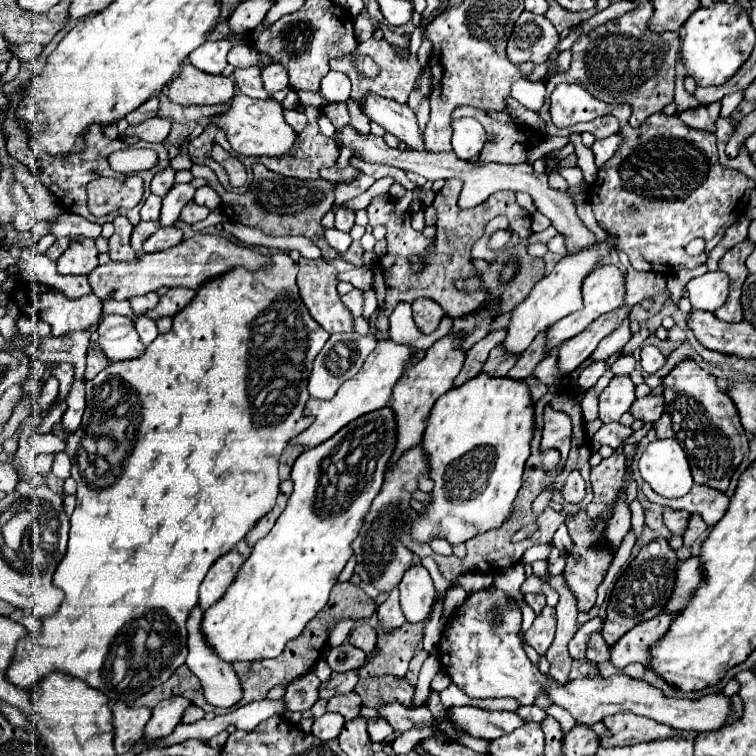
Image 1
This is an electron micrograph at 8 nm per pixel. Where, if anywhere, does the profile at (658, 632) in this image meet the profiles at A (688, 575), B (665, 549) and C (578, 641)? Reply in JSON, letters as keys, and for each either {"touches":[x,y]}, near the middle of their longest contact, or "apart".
{"A":{"touches":[670,611]},"B":{"touches":[635,626]},"C":"apart"}

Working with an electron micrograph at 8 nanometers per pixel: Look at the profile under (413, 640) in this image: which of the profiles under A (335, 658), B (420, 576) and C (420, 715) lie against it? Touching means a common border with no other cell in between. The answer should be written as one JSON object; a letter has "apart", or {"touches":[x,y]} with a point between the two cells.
{"A":{"touches":[361,666]},"B":{"touches":[421,620]},"C":"apart"}

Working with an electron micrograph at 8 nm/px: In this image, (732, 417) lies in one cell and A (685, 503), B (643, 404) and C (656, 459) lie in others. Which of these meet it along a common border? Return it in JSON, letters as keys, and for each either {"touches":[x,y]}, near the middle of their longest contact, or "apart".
{"A":{"touches":[710,487]},"B":{"touches":[663,410]},"C":{"touches":[684,452]}}

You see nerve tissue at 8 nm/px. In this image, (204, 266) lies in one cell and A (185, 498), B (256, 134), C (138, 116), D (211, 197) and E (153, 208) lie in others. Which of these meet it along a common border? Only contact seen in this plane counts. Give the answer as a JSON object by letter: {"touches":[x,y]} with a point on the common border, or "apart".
{"A":{"touches":[235,267]},"B":"apart","C":"apart","D":"apart","E":"apart"}

